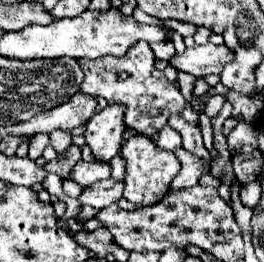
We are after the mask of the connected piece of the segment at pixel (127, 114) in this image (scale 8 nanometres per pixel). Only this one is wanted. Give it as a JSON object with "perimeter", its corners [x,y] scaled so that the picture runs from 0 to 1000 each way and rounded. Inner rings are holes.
{"perimeter":[[[523,160],[470,221],[379,221],[379,229],[295,229],[303,260],[318,267],[318,313],[303,321],[303,344],[341,366],[394,366],[409,397],[462,397],[470,420],[470,466],[508,489],[515,504],[568,519],[576,504],[598,504],[614,481],[636,473],[644,435],[674,435],[697,412],[697,366],[682,359],[674,328],[652,321],[621,275],[583,260],[583,198],[561,160]],[[432,275],[432,290],[424,290]],[[447,275],[485,275],[477,305],[447,305]],[[356,298],[371,313],[402,321],[356,321]]]}

